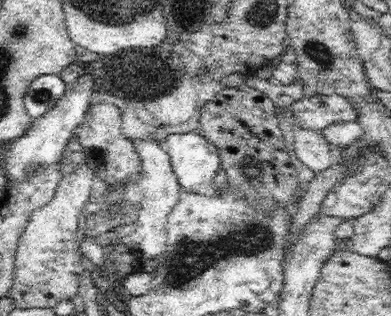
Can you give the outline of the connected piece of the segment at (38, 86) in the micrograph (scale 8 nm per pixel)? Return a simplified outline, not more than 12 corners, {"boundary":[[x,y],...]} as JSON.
{"boundary":[[59,74],[39,75],[24,97],[34,120],[54,109],[66,87]]}

